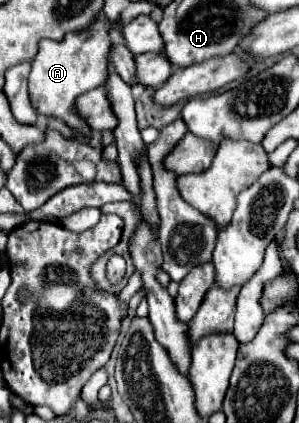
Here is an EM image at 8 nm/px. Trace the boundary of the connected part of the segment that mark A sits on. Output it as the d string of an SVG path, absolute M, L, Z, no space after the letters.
M97 16L85 32L71 32L61 42L47 42L39 44L39 52L31 62L31 76L29 76L29 90L33 96L33 104L41 116L57 116L67 122L69 128L89 134L89 124L79 116L75 110L75 100L97 86L103 86L111 74L109 64L109 48L113 48L111 32L121 32L121 26L107 16Z

